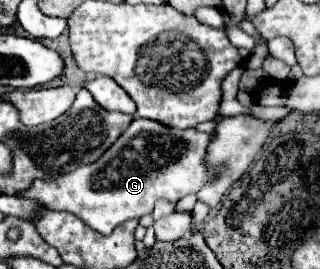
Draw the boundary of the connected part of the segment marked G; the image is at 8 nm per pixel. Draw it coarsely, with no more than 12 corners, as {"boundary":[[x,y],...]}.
{"boundary":[[135,118],[17,196],[109,234],[213,178],[211,134]]}

